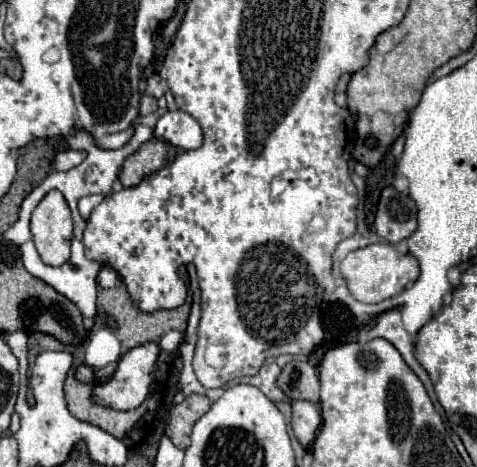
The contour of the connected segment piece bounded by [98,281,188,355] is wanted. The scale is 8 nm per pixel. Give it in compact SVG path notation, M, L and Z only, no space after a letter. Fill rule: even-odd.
M118 281L116 287L112 289L98 289L98 311L102 311L102 315L112 315L118 323L118 329L114 331L122 343L122 355L128 353L134 347L140 347L144 343L158 343L160 337L172 329L184 333L186 331L186 323L188 323L188 313L142 313L138 311L138 307L132 303L126 285L122 281Z

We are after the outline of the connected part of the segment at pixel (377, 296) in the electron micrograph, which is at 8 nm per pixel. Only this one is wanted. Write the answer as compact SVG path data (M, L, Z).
M403 240L396 245L372 243L362 249L352 251L340 263L342 277L346 279L346 285L348 285L354 299L358 299L362 303L380 303L384 299L390 299L390 297L402 293L402 289L406 289L410 283L414 283L420 277L420 267L418 267L416 257L412 257L410 253L400 255L400 246L403 243L407 242Z

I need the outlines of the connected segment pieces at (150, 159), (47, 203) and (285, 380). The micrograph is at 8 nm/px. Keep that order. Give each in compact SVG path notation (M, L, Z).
M150 139L148 143L144 143L144 147L140 147L132 157L124 161L118 179L124 187L134 187L144 179L142 175L150 175L152 171L162 169L174 159L174 155L176 149L172 145L158 139Z
M50 191L32 213L30 231L40 259L46 265L62 265L70 257L72 215L60 191Z
M290 361L288 365L284 365L276 383L290 403L300 399L318 403L318 373L306 361Z

